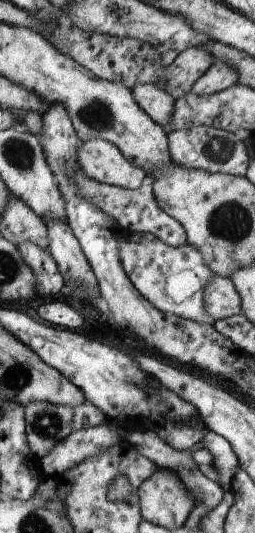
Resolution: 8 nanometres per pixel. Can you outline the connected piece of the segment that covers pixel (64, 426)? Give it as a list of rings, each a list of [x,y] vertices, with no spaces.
[[[34,401],[25,408],[26,436],[30,450],[43,459],[56,446],[57,442],[86,427],[97,427],[108,422],[106,415],[88,401],[81,407],[50,404]]]

